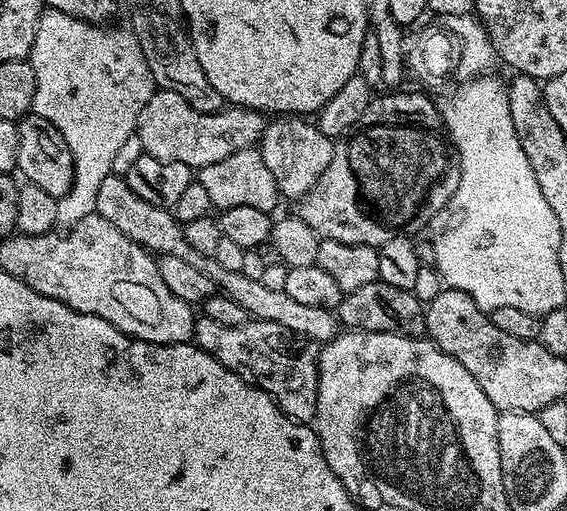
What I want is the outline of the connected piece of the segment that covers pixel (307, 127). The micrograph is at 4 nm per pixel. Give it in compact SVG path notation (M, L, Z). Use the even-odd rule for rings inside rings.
M281 115L266 124L259 148L267 171L271 171L271 179L275 179L278 194L282 198L300 199L319 183L319 175L327 171L334 144L334 138L323 135L312 120L301 115Z

